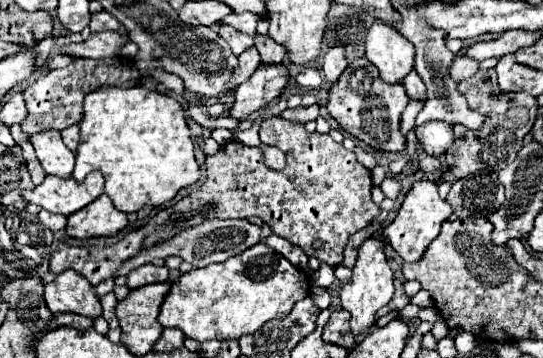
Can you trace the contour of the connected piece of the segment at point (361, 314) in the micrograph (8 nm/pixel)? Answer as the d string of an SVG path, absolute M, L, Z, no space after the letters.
M367 239L359 247L359 259L353 267L351 283L345 283L341 287L341 307L351 313L351 333L359 335L367 331L375 323L375 313L387 305L393 297L393 271L387 265L385 253L383 253L383 241L379 239Z

